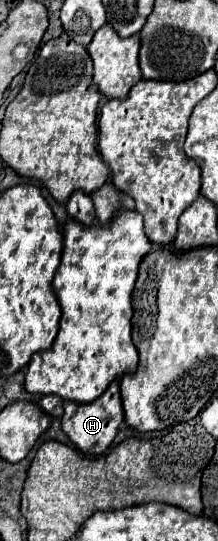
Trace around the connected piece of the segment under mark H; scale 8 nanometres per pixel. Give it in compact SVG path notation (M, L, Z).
M115 378L109 388L91 404L71 404L65 402L65 414L61 418L63 432L71 438L71 442L83 450L85 454L103 454L109 450L113 438L117 436L117 428L123 422L123 406L119 396L119 380Z

